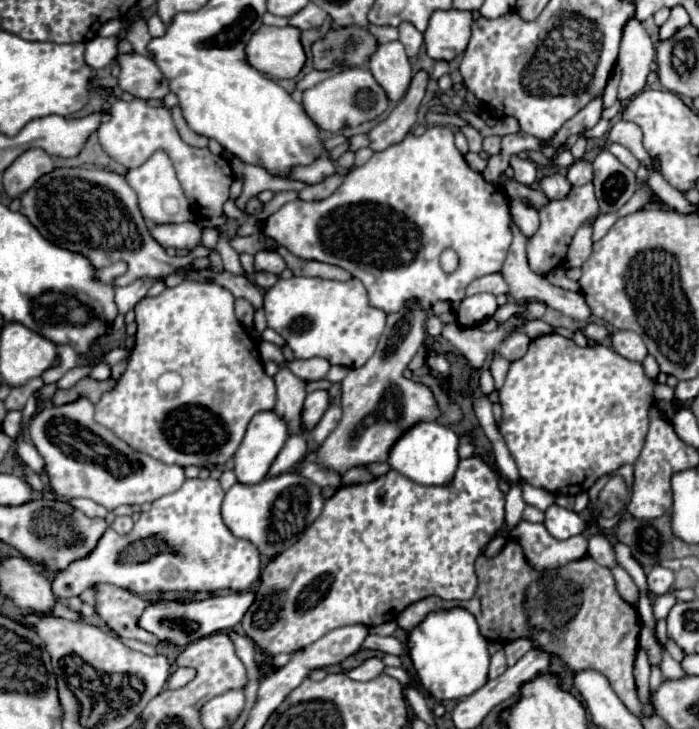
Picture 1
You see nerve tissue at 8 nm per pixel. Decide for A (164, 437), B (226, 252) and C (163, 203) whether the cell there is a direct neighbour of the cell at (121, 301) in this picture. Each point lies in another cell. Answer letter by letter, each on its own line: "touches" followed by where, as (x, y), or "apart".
A: touches (138, 301)
B: apart
C: apart

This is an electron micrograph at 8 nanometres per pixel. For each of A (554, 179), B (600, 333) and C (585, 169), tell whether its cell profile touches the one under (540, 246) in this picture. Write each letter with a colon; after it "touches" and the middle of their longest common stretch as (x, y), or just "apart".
A: touches (562, 196)
B: apart
C: touches (581, 185)

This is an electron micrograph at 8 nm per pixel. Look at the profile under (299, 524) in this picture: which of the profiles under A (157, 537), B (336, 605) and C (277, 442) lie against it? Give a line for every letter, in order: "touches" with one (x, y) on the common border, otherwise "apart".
A: touches (233, 533)
B: touches (303, 532)
C: touches (252, 483)

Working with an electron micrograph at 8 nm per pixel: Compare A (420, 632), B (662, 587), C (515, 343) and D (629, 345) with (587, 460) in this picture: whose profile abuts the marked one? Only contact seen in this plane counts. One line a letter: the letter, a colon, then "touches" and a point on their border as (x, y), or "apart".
A: apart
B: apart
C: touches (524, 353)
D: touches (623, 355)

